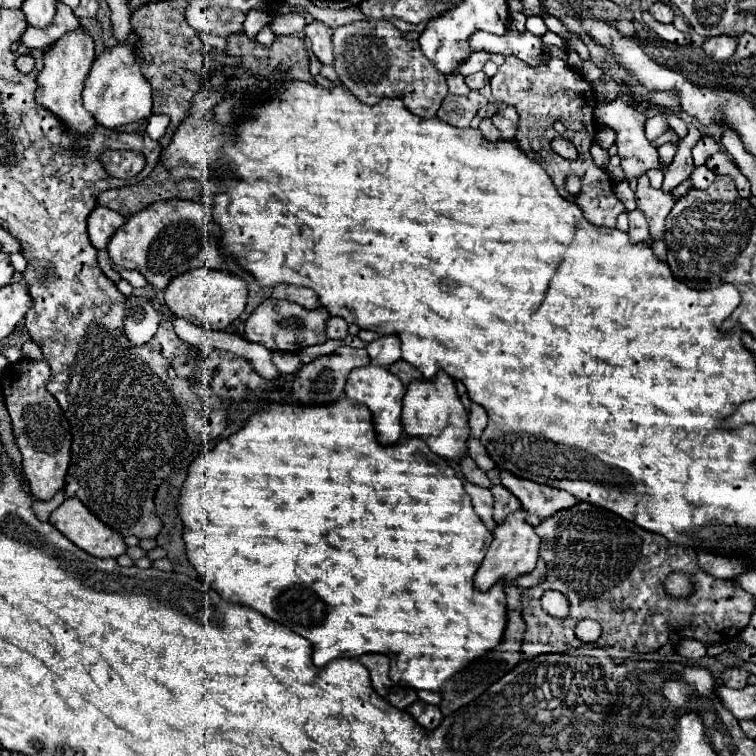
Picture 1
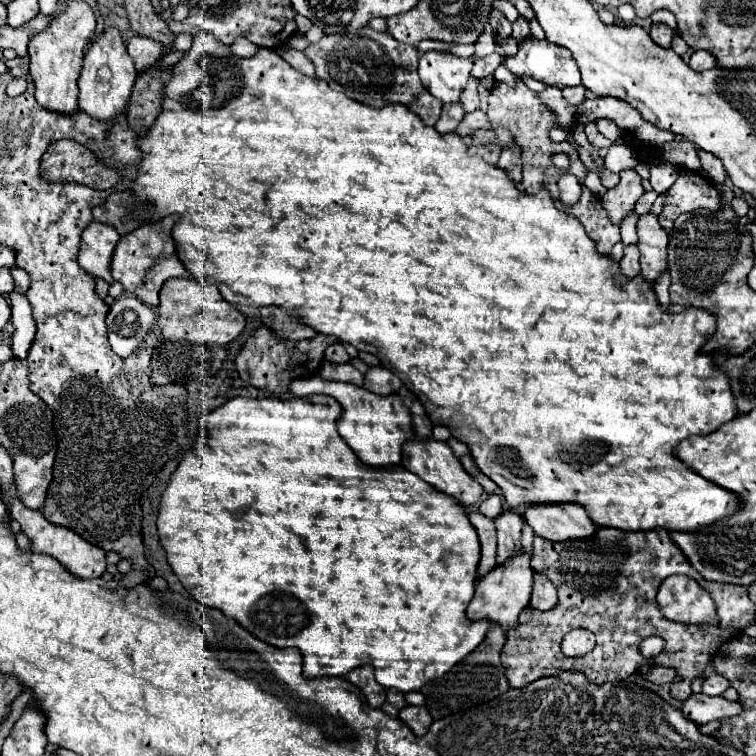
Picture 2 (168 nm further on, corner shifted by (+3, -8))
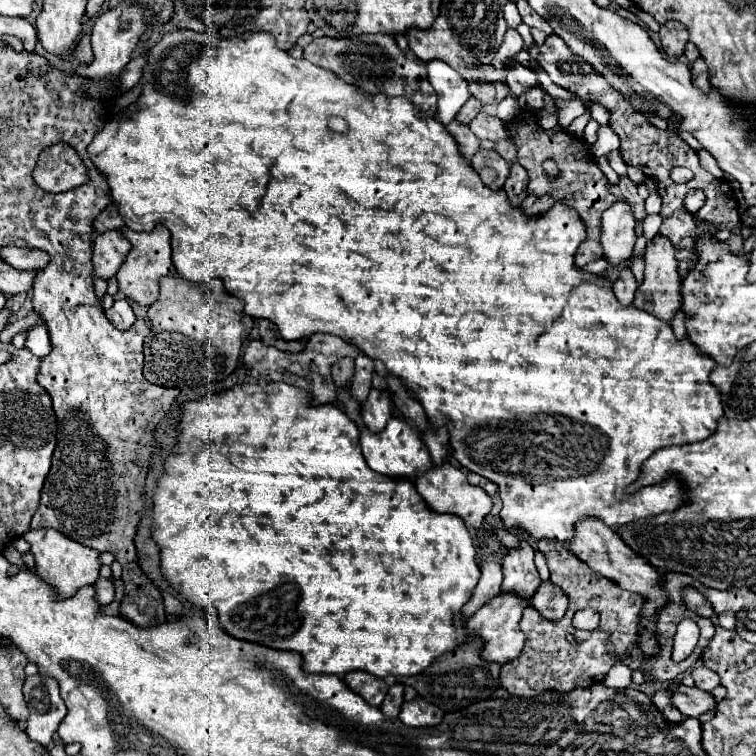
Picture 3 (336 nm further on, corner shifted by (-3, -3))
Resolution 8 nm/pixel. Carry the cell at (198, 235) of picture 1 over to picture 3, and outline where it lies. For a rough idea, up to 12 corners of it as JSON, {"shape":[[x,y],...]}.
{"shape":[[170,232],[122,234],[132,248],[116,274],[120,292],[150,306],[158,280],[176,274]]}

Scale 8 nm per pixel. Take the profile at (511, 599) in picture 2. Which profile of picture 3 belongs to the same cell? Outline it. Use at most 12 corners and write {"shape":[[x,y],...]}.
{"shape":[[500,592],[468,620],[492,662],[516,658],[528,598]]}

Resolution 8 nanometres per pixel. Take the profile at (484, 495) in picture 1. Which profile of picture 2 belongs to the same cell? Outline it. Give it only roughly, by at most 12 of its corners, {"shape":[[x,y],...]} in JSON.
{"shape":[[478,511],[470,513],[482,547],[478,577],[496,565],[494,523]]}

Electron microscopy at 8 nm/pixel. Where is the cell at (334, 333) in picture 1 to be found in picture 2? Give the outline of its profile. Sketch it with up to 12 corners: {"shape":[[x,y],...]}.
{"shape":[[340,341],[330,345],[324,357],[334,365],[348,363],[350,357]]}

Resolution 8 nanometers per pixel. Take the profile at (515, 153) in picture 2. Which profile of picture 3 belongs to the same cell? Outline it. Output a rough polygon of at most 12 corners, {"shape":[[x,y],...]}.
{"shape":[[518,162],[510,166],[504,190],[512,204],[524,202],[528,172]]}

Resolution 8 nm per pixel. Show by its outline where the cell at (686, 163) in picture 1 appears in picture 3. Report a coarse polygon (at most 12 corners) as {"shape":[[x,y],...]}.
{"shape":[[648,216],[644,220],[644,238],[654,238],[662,216]]}

